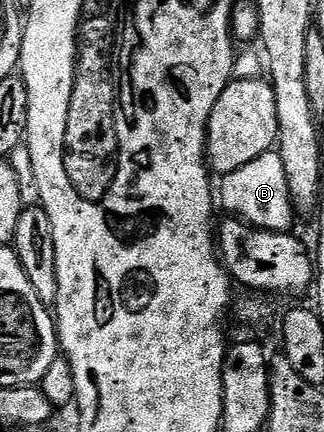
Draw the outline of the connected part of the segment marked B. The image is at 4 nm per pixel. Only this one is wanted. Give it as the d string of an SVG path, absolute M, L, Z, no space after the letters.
M272 149L252 160L237 171L226 174L219 185L219 203L232 216L237 216L257 228L274 230L277 233L290 232L294 227L295 210L287 187L286 168L281 154Z

